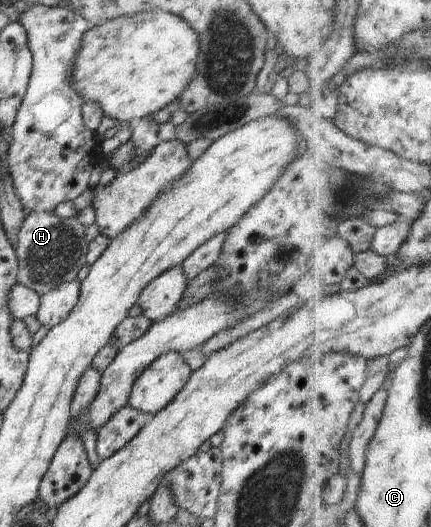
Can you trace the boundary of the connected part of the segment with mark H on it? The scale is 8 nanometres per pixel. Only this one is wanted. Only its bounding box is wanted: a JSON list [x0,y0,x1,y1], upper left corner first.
[17,212,88,297]

